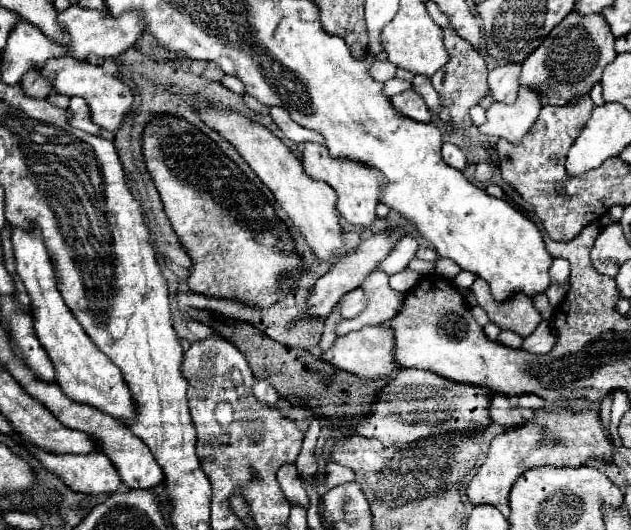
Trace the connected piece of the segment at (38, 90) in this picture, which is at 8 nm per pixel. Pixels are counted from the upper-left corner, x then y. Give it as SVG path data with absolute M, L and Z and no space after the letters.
M30 70L26 76L22 76L20 86L34 100L44 100L50 94L50 82L46 78L42 78L42 74L38 70Z

